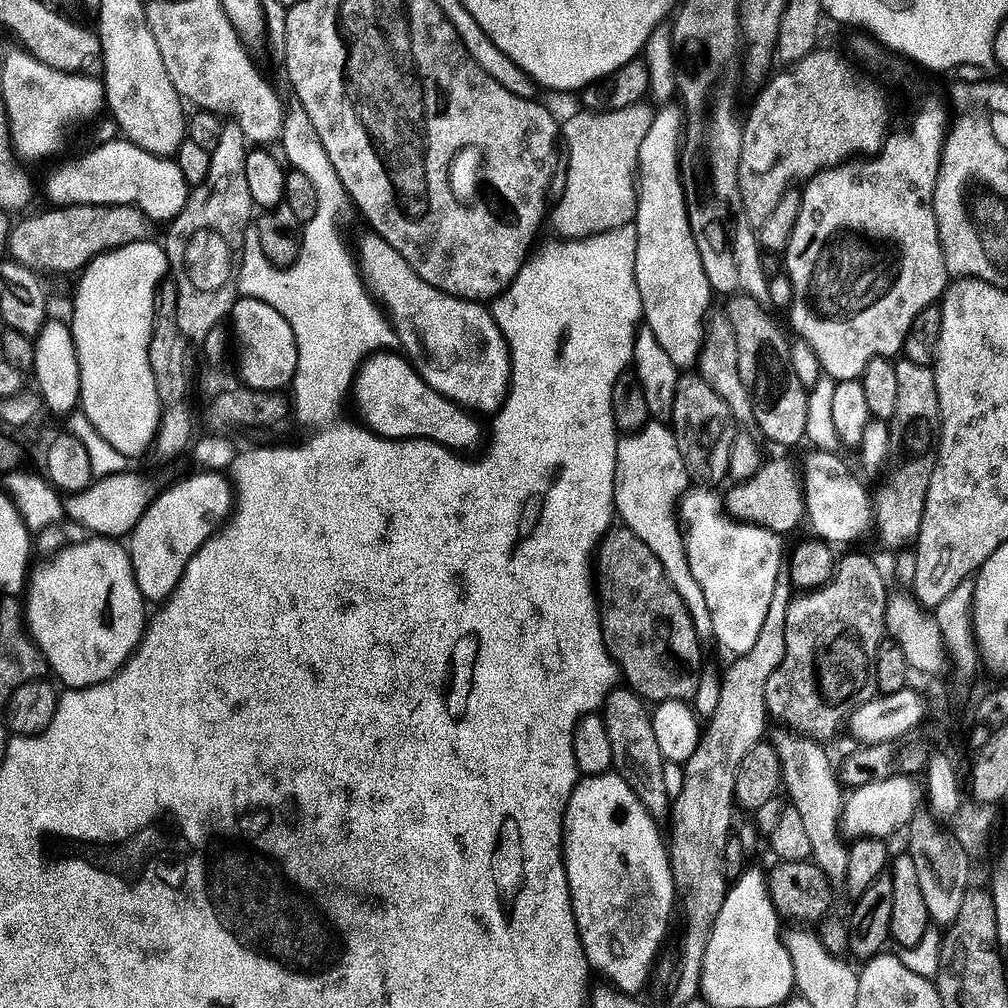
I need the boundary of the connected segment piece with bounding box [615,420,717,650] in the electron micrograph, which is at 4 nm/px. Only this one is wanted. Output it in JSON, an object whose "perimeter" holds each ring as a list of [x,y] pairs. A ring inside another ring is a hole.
{"perimeter":[[[651,421],[645,423],[640,432],[623,435],[619,439],[618,458],[615,462],[615,506],[617,515],[621,523],[627,527],[636,537],[643,540],[646,546],[653,550],[655,557],[662,562],[671,584],[678,591],[679,597],[686,602],[686,608],[695,626],[695,633],[698,634],[698,640],[701,648],[710,650],[716,643],[714,634],[713,616],[710,614],[710,608],[706,603],[706,596],[702,593],[702,588],[694,579],[693,571],[689,568],[689,556],[686,554],[683,529],[678,519],[678,509],[681,500],[687,495],[691,487],[692,479],[682,458],[681,451],[678,450],[677,438],[669,425],[661,421]]]}

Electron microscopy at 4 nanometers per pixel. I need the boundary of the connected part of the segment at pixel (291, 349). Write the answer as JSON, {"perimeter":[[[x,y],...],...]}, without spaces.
{"perimeter":[[[247,298],[237,299],[230,315],[231,335],[234,344],[240,347],[240,376],[243,387],[253,388],[259,392],[284,392],[292,384],[292,379],[297,379],[300,367],[298,366],[298,342],[294,338],[294,330],[290,330],[290,322],[274,310],[274,306],[266,306],[266,302],[249,300]]]}

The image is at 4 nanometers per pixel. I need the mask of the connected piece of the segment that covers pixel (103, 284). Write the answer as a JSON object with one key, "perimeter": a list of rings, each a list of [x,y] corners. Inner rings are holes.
{"perimeter":[[[143,242],[139,244],[127,245],[125,248],[114,249],[112,252],[105,252],[104,255],[97,256],[79,277],[80,285],[76,288],[76,313],[70,319],[70,327],[74,342],[77,344],[78,365],[81,367],[81,396],[80,405],[82,413],[90,423],[96,427],[96,432],[113,448],[116,452],[121,452],[124,456],[140,456],[144,451],[151,449],[156,442],[156,435],[160,429],[160,410],[162,401],[158,396],[158,388],[155,386],[154,372],[150,366],[150,348],[152,332],[156,330],[156,293],[160,285],[164,283],[169,275],[168,258],[165,249],[158,243]]]}

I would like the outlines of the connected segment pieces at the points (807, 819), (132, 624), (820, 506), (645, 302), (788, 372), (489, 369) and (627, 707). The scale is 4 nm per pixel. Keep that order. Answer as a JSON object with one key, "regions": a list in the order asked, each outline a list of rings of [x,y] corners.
{"regions":[[[[779,730],[770,738],[783,766],[783,787],[789,794],[793,811],[802,816],[806,834],[809,835],[813,863],[823,870],[833,887],[847,883],[849,872],[849,847],[841,834],[840,820],[844,815],[846,794],[839,775],[832,771],[832,762],[817,741],[807,741],[788,730]]],[[[92,538],[89,541],[89,544],[72,544],[62,549],[45,564],[37,563],[31,569],[26,589],[26,627],[48,660],[54,676],[56,672],[55,679],[61,685],[64,683],[63,687],[68,690],[93,688],[115,679],[144,641],[150,623],[149,605],[134,578],[131,551],[112,538]]],[[[809,451],[802,463],[804,501],[808,507],[806,518],[817,537],[825,544],[839,546],[860,540],[874,528],[874,500],[864,484],[843,464],[835,452]]],[[[664,106],[659,111],[653,115],[650,134],[646,134],[640,151],[638,206],[634,221],[634,274],[638,278],[638,294],[642,294],[643,323],[654,332],[659,345],[666,350],[674,366],[680,370],[695,369],[700,363],[700,352],[703,350],[706,321],[714,308],[714,293],[710,286],[710,278],[706,278],[706,266],[702,266],[702,254],[698,254],[698,242],[694,242],[684,197],[684,183],[680,181],[680,145],[684,135],[684,117],[681,109],[676,106]]],[[[749,296],[731,297],[727,304],[726,313],[737,335],[742,383],[749,391],[755,426],[760,427],[761,434],[772,444],[781,444],[784,448],[792,448],[800,443],[803,445],[806,440],[809,389],[798,382],[798,374],[794,374],[792,369],[790,340],[764,313],[767,312],[765,305],[751,300]]],[[[368,234],[361,242],[360,252],[358,248],[358,263],[369,289],[386,309],[386,315],[392,321],[399,347],[404,347],[403,355],[410,358],[417,374],[438,394],[462,408],[467,408],[468,411],[490,416],[499,413],[512,386],[512,353],[509,352],[508,341],[505,340],[504,332],[496,324],[491,311],[483,303],[459,300],[422,282],[422,278],[414,274],[412,267],[390,248],[381,236]]],[[[617,686],[608,695],[602,715],[606,722],[606,734],[610,734],[610,747],[614,749],[612,766],[615,775],[622,777],[630,790],[638,794],[648,813],[657,822],[667,821],[672,811],[673,798],[666,790],[666,761],[662,750],[658,750],[658,738],[654,734],[649,705],[631,688]]]]}

